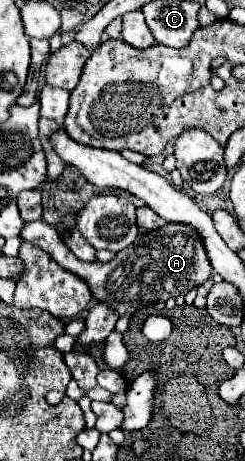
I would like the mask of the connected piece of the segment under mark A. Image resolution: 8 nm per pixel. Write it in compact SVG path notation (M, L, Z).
M43 219L25 223L21 237L25 241L39 245L55 261L61 261L63 269L83 277L83 281L91 285L91 293L101 303L111 305L111 309L115 309L119 315L125 315L125 313L133 315L137 309L153 305L155 301L167 301L169 297L185 295L193 287L193 283L203 283L211 273L211 265L209 265L209 259L205 257L205 249L199 237L191 229L185 229L181 225L167 223L165 227L157 229L157 233L139 235L137 241L133 241L133 245L125 247L121 253L115 255L115 259L107 263L101 263L101 261L87 263L73 257L73 253L69 253L69 249L61 241L57 229L45 223Z

